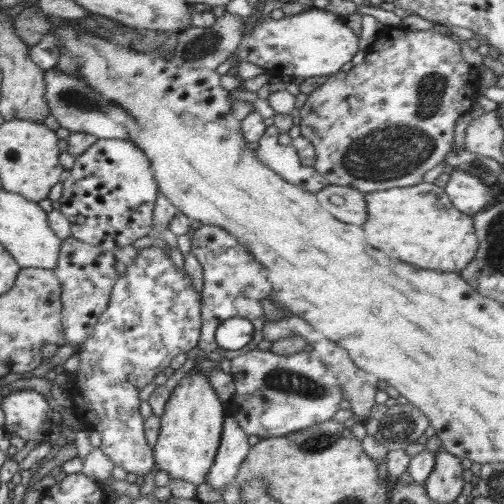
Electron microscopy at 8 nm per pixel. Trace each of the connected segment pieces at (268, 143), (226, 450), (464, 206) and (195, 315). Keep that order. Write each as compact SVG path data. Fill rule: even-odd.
M271 125L265 128L260 137L259 146L254 150L258 160L273 170L284 182L290 182L292 186L306 190L310 194L318 194L330 183L322 177L314 167L304 166L300 162L296 149L291 145L278 143L280 131Z
M227 415L223 422L221 441L207 474L207 484L223 492L226 484L234 484L235 474L248 456L250 445L248 435L240 428L236 419Z
M478 164L469 167L470 172L467 171L467 166L452 171L444 191L458 211L473 218L476 213L485 209L487 204L498 199L488 184L480 179ZM473 170L475 173L472 173Z
M152 246L138 250L136 261L130 267L126 267L124 275L117 277L108 306L92 327L92 334L76 349L80 357L80 366L74 372L80 396L72 398L78 406L76 416L86 429L100 433L102 443L99 449L116 467L124 469L127 473L132 472L136 476L145 477L152 472L156 461L145 437L145 419L138 411L141 402L138 393L170 366L175 356L187 353L197 346L202 324L201 296L202 293L192 286L190 275L178 271L170 256L166 256L165 249Z

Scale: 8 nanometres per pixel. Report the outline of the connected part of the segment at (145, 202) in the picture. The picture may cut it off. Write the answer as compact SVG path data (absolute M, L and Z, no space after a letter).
M128 138L98 139L80 156L75 157L75 163L69 170L70 176L62 182L62 197L58 202L60 213L70 222L72 237L113 252L117 247L132 245L139 238L153 234L153 211L159 194L158 184L148 157Z

